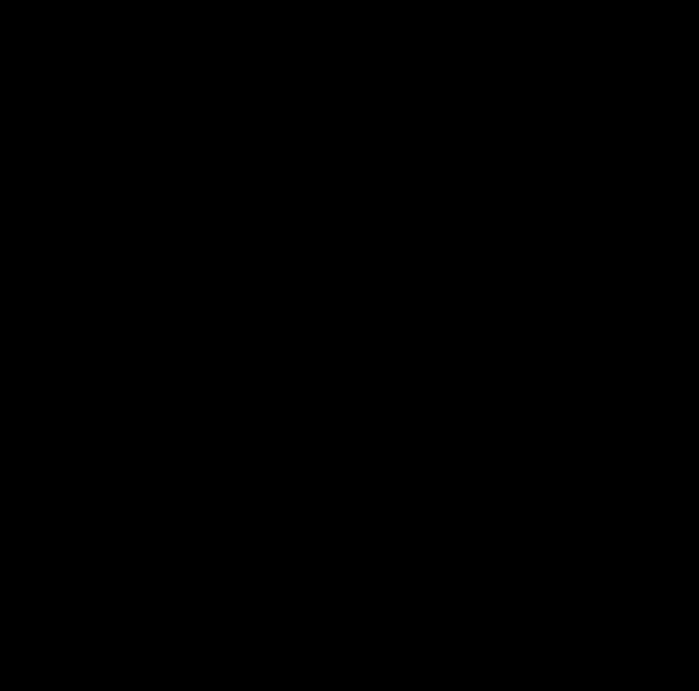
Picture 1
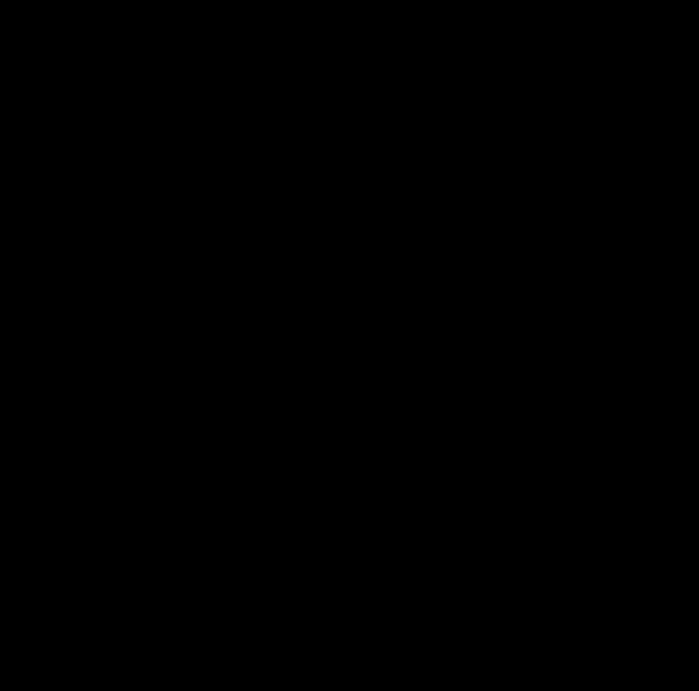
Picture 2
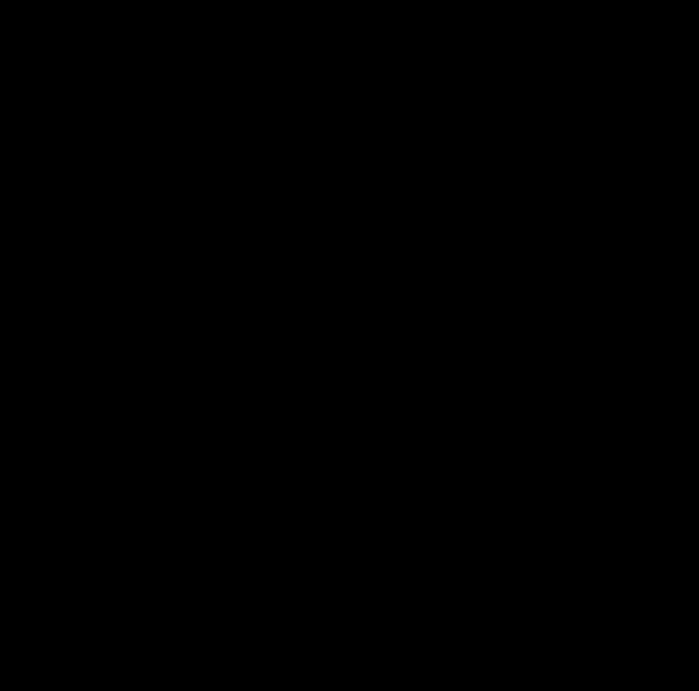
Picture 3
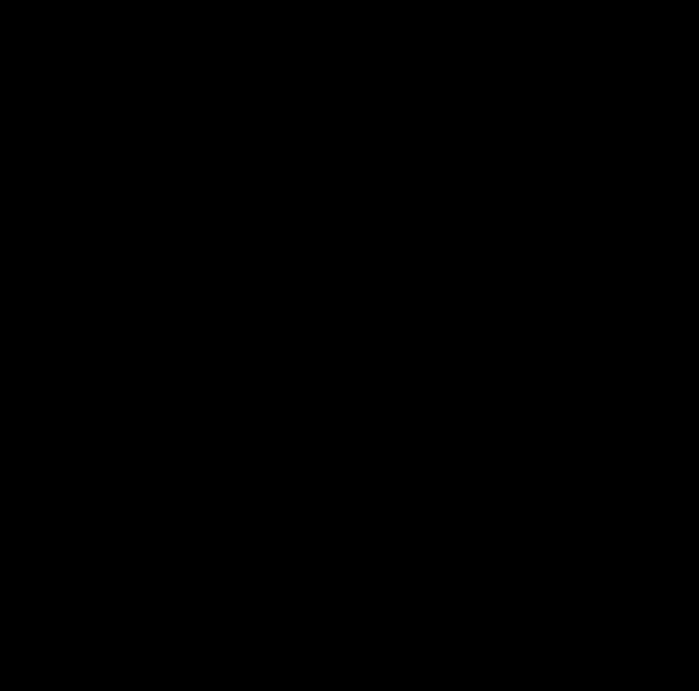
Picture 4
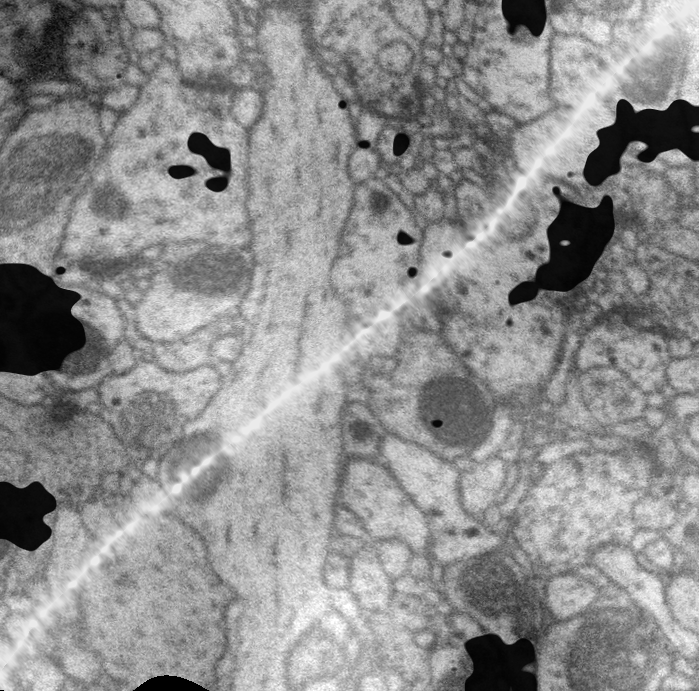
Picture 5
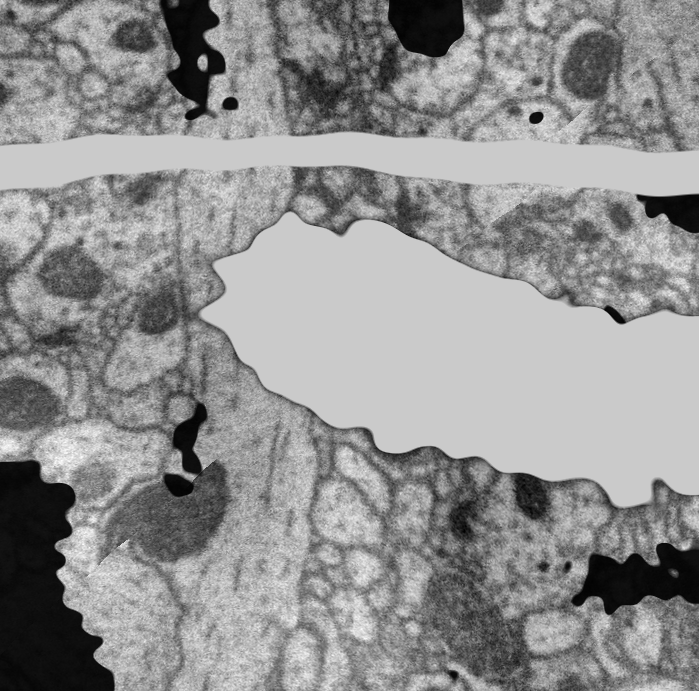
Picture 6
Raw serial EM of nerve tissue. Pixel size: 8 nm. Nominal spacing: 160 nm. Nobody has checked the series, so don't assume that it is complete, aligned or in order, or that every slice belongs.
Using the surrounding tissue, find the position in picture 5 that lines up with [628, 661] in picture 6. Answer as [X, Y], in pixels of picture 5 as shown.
[665, 627]

